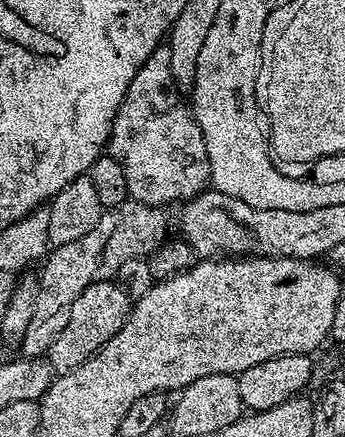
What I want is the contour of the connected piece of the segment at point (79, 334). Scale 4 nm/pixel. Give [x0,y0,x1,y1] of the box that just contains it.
[46,280,129,374]

